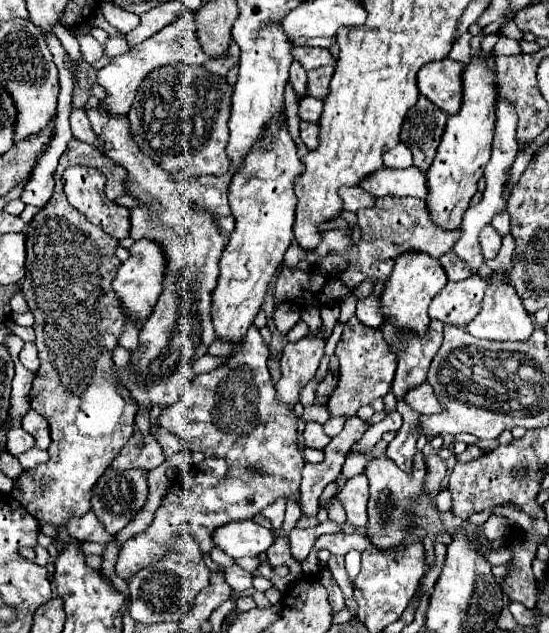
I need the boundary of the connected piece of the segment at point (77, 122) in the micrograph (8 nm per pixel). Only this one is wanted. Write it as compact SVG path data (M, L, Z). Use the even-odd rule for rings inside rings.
M74 108L72 114L70 114L70 124L72 124L74 138L78 138L82 142L88 142L88 144L92 144L92 146L96 146L100 150L100 142L96 142L96 134L90 128L90 120L86 116L86 110Z

